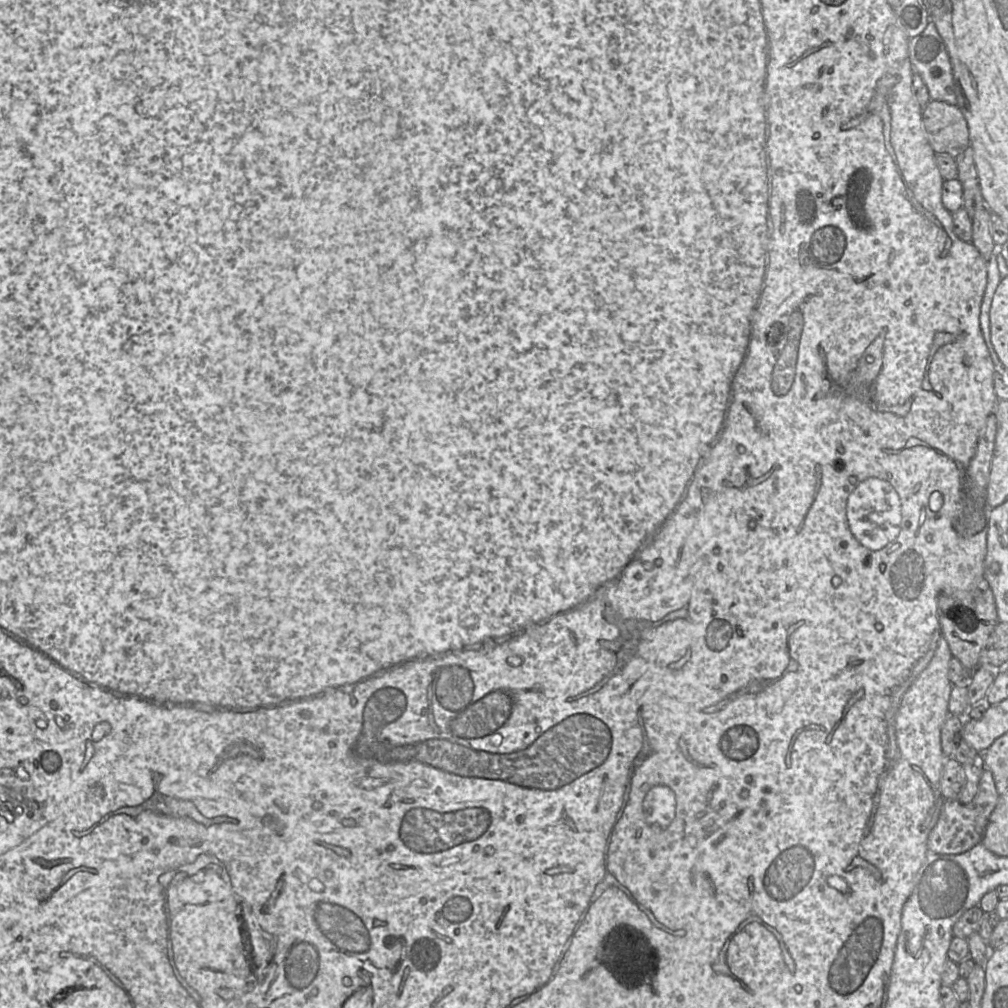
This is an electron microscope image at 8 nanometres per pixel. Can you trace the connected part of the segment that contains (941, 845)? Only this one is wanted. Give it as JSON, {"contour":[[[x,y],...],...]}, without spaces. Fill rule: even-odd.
{"contour":[[[984,769],[977,794],[970,803],[962,804],[958,800],[949,799],[944,801],[937,822],[928,835],[929,851],[937,854],[960,854],[981,843],[999,796],[992,772]]]}

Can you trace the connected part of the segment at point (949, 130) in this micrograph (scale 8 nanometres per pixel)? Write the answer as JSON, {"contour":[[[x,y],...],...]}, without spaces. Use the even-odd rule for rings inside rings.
{"contour":[[[930,100],[922,111],[927,140],[936,154],[956,157],[970,145],[970,129],[963,111],[945,102]]]}

